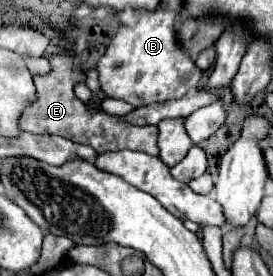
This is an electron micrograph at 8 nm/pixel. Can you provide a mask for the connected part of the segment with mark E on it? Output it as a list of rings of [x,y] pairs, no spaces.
[[[52,57],[50,59],[52,73],[44,77],[34,77],[36,83],[36,105],[28,109],[28,117],[20,121],[20,127],[30,133],[38,135],[60,135],[68,137],[70,141],[80,141],[84,145],[92,145],[96,153],[106,153],[106,151],[122,151],[122,149],[134,149],[134,151],[144,151],[148,155],[158,155],[158,127],[156,125],[144,125],[144,127],[134,127],[134,125],[124,125],[114,115],[108,115],[106,111],[100,109],[100,113],[88,113],[88,107],[76,99],[72,87],[76,81],[82,81],[82,73],[76,71],[76,63],[64,57]]]

